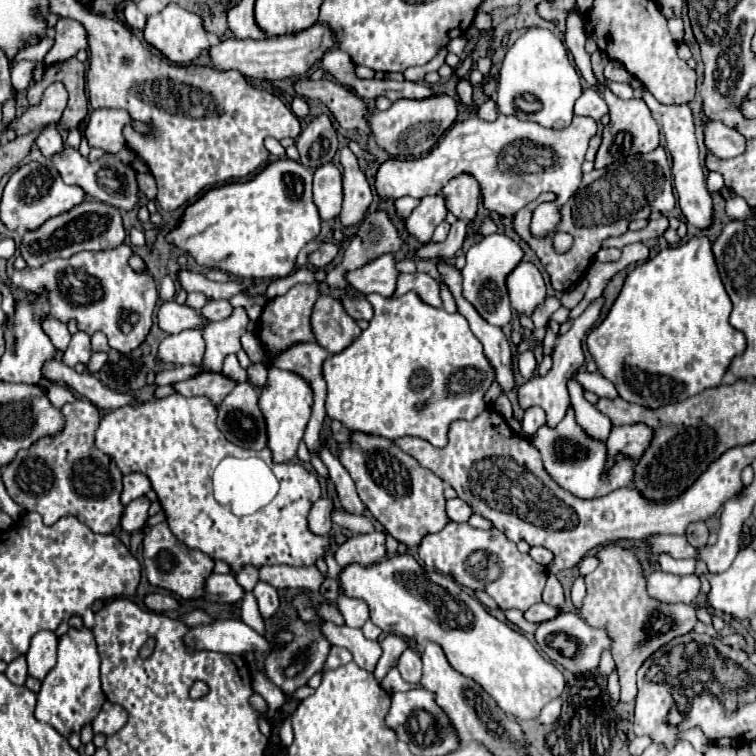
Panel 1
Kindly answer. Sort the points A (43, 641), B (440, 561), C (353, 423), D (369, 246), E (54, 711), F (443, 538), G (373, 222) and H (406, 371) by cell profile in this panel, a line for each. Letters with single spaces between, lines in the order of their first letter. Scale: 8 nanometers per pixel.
A
B F
C H
D G
E

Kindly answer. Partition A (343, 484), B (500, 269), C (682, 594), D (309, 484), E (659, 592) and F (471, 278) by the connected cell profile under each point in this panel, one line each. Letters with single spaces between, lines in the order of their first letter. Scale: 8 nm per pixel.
A
B F
C E
D

